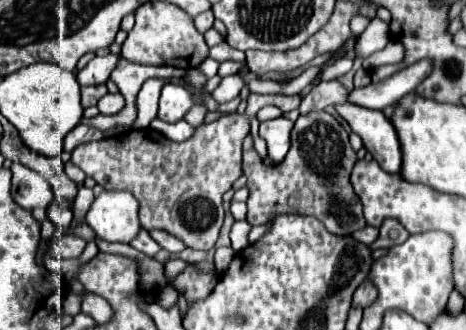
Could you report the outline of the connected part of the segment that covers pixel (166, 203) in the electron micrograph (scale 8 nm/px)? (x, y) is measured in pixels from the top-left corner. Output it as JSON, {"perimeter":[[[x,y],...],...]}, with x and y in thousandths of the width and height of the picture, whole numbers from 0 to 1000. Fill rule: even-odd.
{"perimeter":[[[536,282],[526,345],[474,352],[470,364],[448,376],[436,376],[444,321],[418,315],[397,364],[410,382],[427,388],[397,430],[371,430],[324,388],[273,394],[242,418],[165,442],[152,461],[152,491],[225,576],[285,582],[285,594],[298,606],[298,673],[311,697],[354,697],[384,721],[401,752],[453,758],[470,721],[470,691],[479,679],[479,588],[521,527],[517,436],[539,388],[534,358],[577,315],[594,315],[603,339],[620,339],[637,333],[642,309],[646,291],[560,291]]]}

